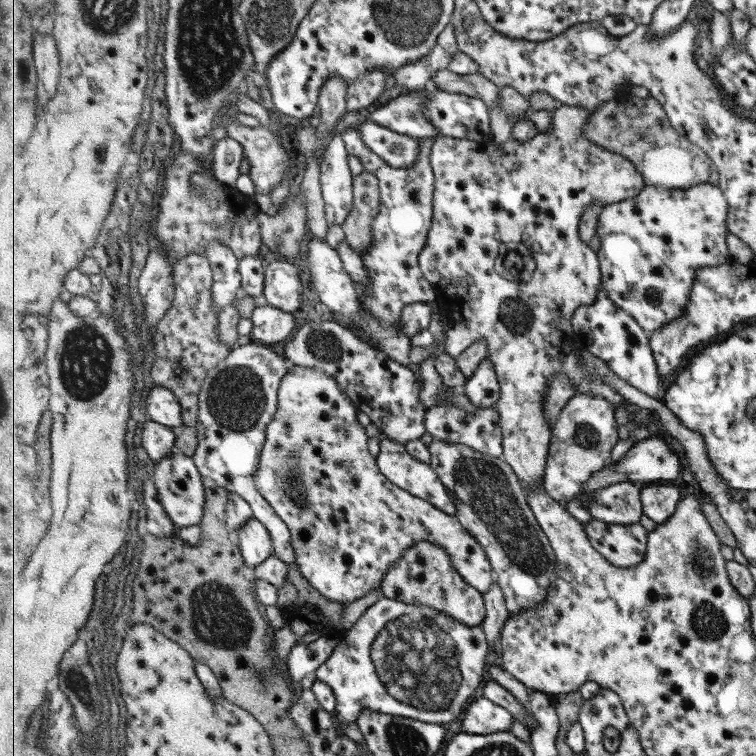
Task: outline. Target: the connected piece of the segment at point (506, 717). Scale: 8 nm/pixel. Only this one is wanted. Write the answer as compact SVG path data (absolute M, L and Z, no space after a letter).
M479 696L464 712L461 728L465 733L480 735L510 732L509 728L515 719L514 714L508 708Z

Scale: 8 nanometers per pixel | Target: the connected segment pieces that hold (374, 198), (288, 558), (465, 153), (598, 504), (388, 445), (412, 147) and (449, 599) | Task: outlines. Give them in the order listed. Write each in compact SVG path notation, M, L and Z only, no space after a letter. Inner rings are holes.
M365 171L354 178L354 207L342 224L345 240L357 252L364 253L373 242L372 224L382 206L380 180Z
M248 341L241 342L233 349L227 360L223 360L217 368L213 368L204 380L203 388L199 393L199 424L197 432L199 446L194 454L194 461L205 478L211 478L230 493L235 492L241 498L245 498L251 505L254 517L260 520L270 532L274 544L274 550L281 560L289 566L296 564L296 554L292 547L292 532L288 524L277 514L271 503L258 490L256 472L260 467L262 450L266 443L268 424L278 412L278 392L282 387L283 378L288 374L287 358L277 349L257 345Z
M561 104L561 106L554 111L554 125L550 131L540 132L531 142L517 142L517 140L510 139L505 144L497 144L489 137L484 140L466 140L461 138L452 138L450 136L439 135L435 140L432 153L431 164L434 168L435 186L434 186L434 222L427 239L426 247L420 255L420 267L427 280L435 287L438 293L437 298L443 301L441 311L446 312L450 316L451 326L446 332L446 343L443 351L449 353L451 357L459 357L463 355L467 348L477 343L477 341L485 341L489 346L488 356L491 363L495 366L497 371L497 379L501 386L501 398L499 400L499 415L502 426L502 433L504 434L504 459L514 468L517 473L519 482L523 486L525 492L533 492L539 486L543 485L546 474L546 466L548 456L550 455L550 442L552 437L553 424L545 417L546 392L551 384L551 376L553 374L567 374L575 386L576 394L591 393L607 399L613 406L629 406L631 405L621 394L618 394L611 386L604 384L600 379L594 380L587 376L582 368L582 359L579 356L579 349L581 345L578 343L576 332L572 319L575 311L583 306L591 306L597 304L600 288L602 288L602 269L598 257L598 251L594 252L589 248L588 242L583 242L580 237L580 224L582 222L582 214L590 204L596 200L600 200L605 204L619 203L623 200L635 198L638 194L643 192L646 187L646 182L643 175L637 170L636 164L629 160L622 154L607 150L607 148L599 147L595 142L587 140L584 130L586 124L590 122L595 110L587 107L571 106ZM507 242L529 242L529 248L537 260L537 272L533 276L531 282L511 282L507 278L503 278L495 268L493 268L493 260L495 256L499 256L499 248L501 244Z
M627 482L597 491L586 509L595 519L611 524L637 524L644 515L641 490Z
M382 430L379 433L380 451L376 459L382 474L387 476L399 488L409 493L414 493L415 496L427 500L427 502L434 504L439 509L443 509L443 512L457 517L458 506L455 504L451 493L442 484L435 469L430 464L421 462L411 456L405 444L391 440L390 436L387 436Z
M361 120L357 123L363 137L363 143L393 168L412 167L420 157L422 144L413 136L399 134L386 126L381 126L371 120Z
M428 540L410 548L402 558L391 567L384 578L381 596L393 597L407 604L431 605L438 611L452 616L453 620L467 627L481 627L486 618L484 594L471 586L452 565L450 553L442 546Z

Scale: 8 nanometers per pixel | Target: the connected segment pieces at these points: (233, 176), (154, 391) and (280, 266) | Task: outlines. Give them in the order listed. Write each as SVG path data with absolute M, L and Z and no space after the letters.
M229 136L218 140L213 157L216 178L225 182L235 182L241 176L241 164L246 154L238 140Z
M163 386L152 388L146 405L148 415L153 422L172 429L185 426L182 404L169 388Z
M277 259L266 267L264 302L285 312L295 312L303 302L303 281L293 263Z

